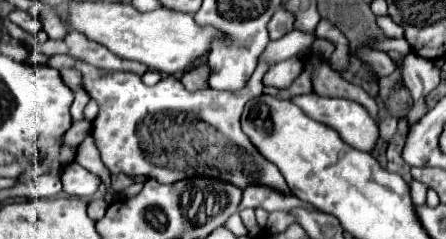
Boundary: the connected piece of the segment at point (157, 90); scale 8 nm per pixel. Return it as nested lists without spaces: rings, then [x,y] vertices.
[[[294,29],[278,41],[270,41],[264,53],[258,57],[258,67],[248,85],[240,91],[206,89],[188,93],[176,77],[166,77],[158,85],[148,87],[134,73],[106,73],[68,55],[50,57],[48,65],[54,69],[60,69],[60,65],[80,69],[84,89],[100,105],[100,113],[92,125],[92,135],[104,165],[112,173],[156,179],[164,185],[172,185],[188,177],[208,177],[228,181],[240,189],[256,183],[290,195],[290,189],[278,167],[262,157],[240,129],[240,113],[246,101],[262,95],[262,77],[266,71],[272,65],[298,55],[302,49],[310,49],[314,39],[316,33]]]

